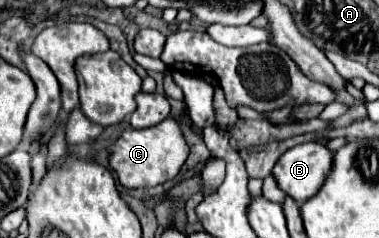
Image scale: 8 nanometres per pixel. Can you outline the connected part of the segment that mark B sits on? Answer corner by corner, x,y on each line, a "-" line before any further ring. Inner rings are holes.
320,143
296,145
278,159
272,175
286,195
290,193
296,203
304,203
310,195
316,195
320,183
324,183
332,153
334,151

